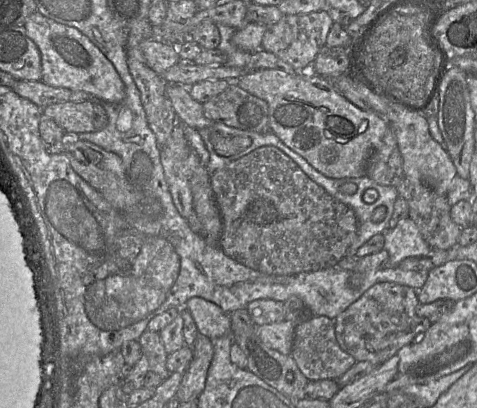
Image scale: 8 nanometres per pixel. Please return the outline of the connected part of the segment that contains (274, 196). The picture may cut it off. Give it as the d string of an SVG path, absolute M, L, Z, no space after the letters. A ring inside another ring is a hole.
M261 146L210 174L222 220L219 246L236 262L269 275L293 275L336 266L348 255L358 222L352 208L329 195L286 154L273 146Z

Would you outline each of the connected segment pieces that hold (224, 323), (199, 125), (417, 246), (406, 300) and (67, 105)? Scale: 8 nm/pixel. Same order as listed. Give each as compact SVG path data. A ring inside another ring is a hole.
M192 297L185 304L199 334L215 340L231 334L231 320L228 314L216 304L203 298Z
M167 84L166 95L176 115L187 126L201 130L211 126L213 121L204 114L203 104L191 98L188 87Z
M403 218L392 228L383 233L383 250L388 253L387 266L397 266L401 261L412 256L427 254L431 247L420 234L416 224L410 218Z
M392 282L376 283L335 317L333 322L336 341L340 348L350 354L356 362L368 361L379 365L391 358L400 348L418 339L431 325L427 318L417 315L418 305L417 290Z
M100 101L63 102L49 105L43 115L55 121L66 133L80 134L103 129L108 122L106 110Z

